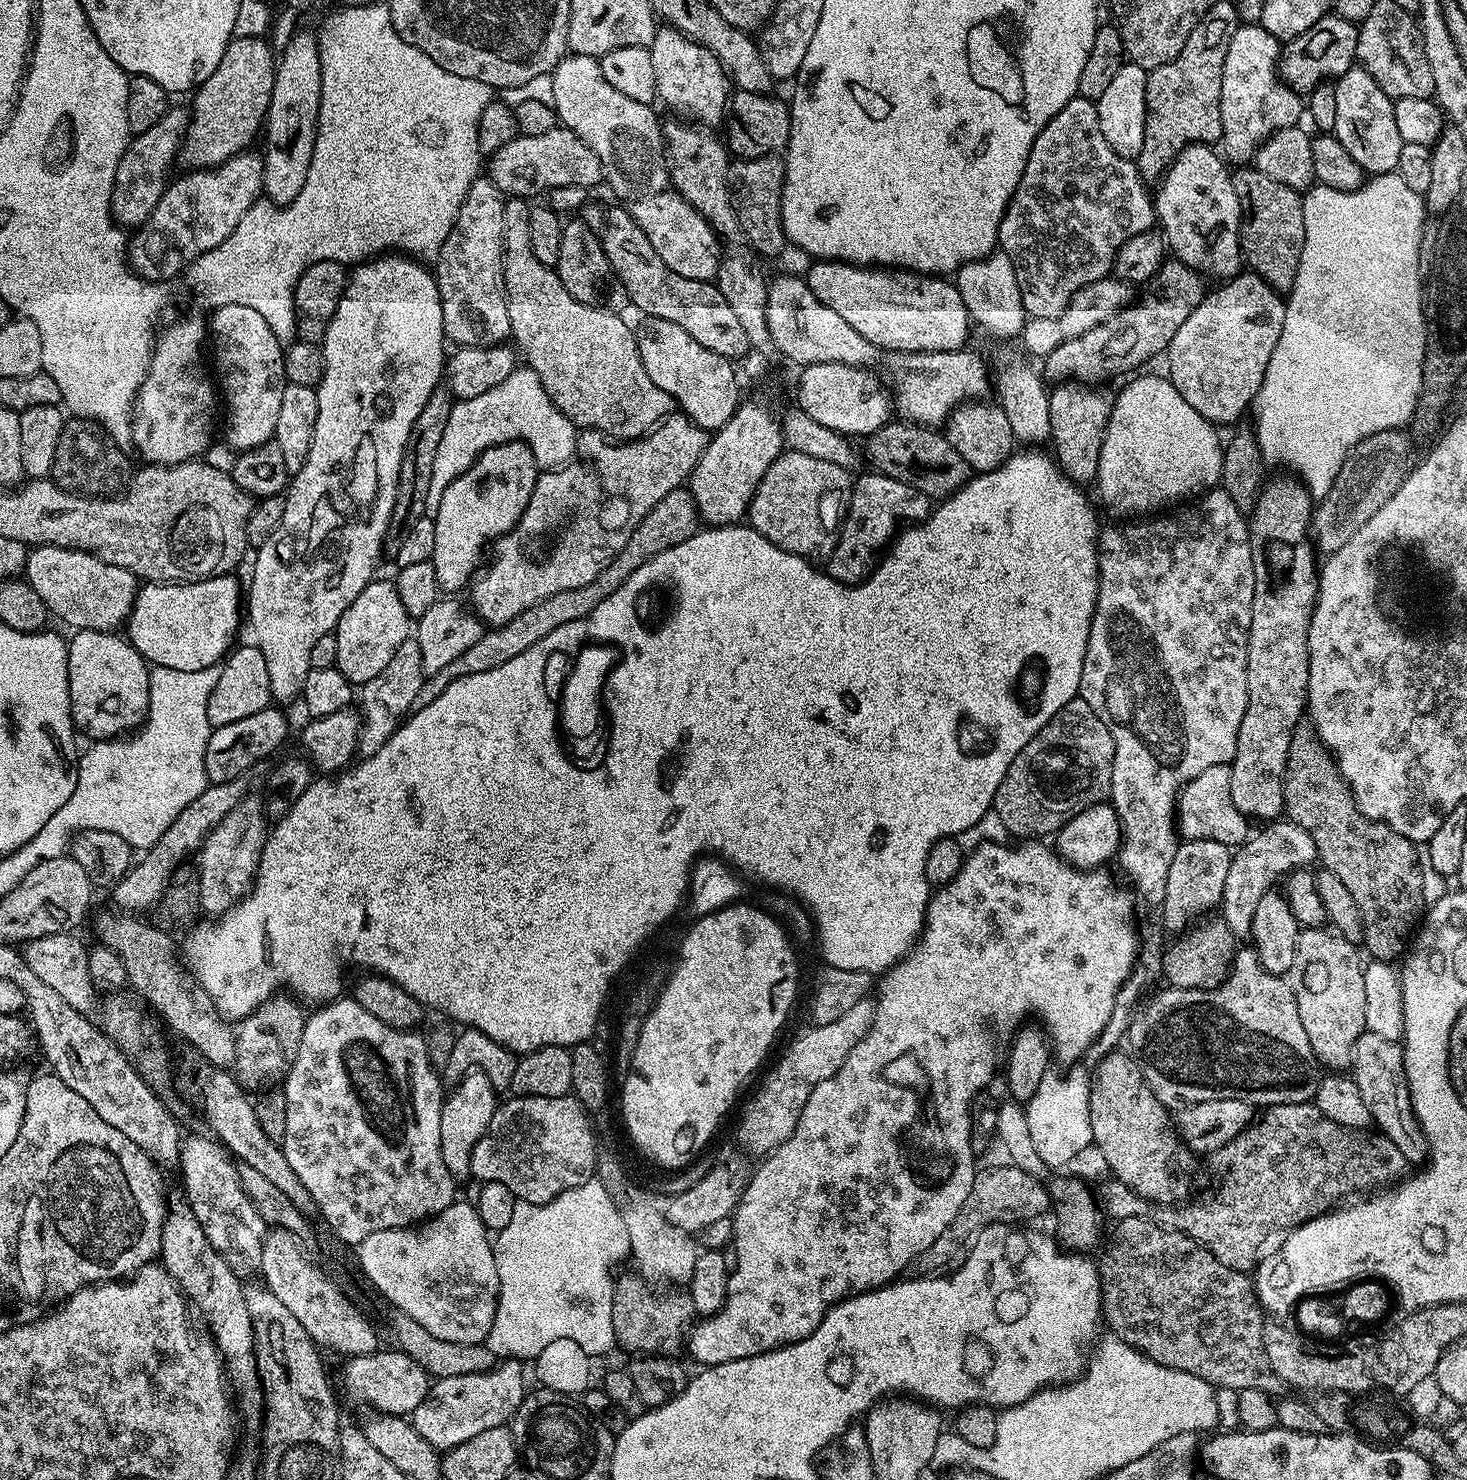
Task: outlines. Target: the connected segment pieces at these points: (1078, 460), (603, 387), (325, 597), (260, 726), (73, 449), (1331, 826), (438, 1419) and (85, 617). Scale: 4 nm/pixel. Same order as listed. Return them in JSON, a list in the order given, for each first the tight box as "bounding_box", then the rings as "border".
[{"bounding_box":[1049,382,1113,486],"border":[[[1060,382],[1049,391],[1051,451],[1060,468],[1081,486],[1095,485],[1098,474],[1098,458],[1102,454],[1102,442],[1110,422],[1113,393],[1104,386],[1085,386],[1075,382]]]},{"bounding_box":[504,198,674,442],"border":[[[508,198],[504,201],[504,292],[508,295],[510,326],[512,327],[511,339],[516,340],[515,347],[518,349],[523,363],[532,368],[534,374],[538,374],[538,378],[542,378],[542,387],[545,388],[546,394],[550,394],[550,402],[554,402],[554,406],[558,406],[558,410],[562,410],[562,414],[566,414],[566,418],[570,418],[570,422],[576,425],[577,429],[603,432],[605,436],[617,442],[639,440],[647,436],[660,421],[673,415],[674,401],[672,396],[666,394],[666,390],[658,390],[658,386],[654,386],[654,382],[650,382],[650,374],[646,374],[646,370],[642,366],[642,358],[636,341],[637,333],[620,317],[621,313],[619,311],[611,312],[605,308],[586,306],[582,302],[578,302],[578,298],[574,298],[574,294],[570,294],[570,290],[566,290],[566,286],[562,286],[560,275],[557,274],[555,268],[542,266],[542,262],[538,262],[538,258],[534,258],[534,250],[531,249],[530,244],[530,210],[532,207],[533,205],[524,198]]]},{"bounding_box":[246,254,446,701],"border":[[[380,254],[357,263],[351,269],[350,279],[344,285],[344,293],[340,295],[338,310],[328,319],[322,351],[324,369],[320,383],[316,385],[316,401],[318,402],[318,418],[314,422],[314,434],[310,442],[310,450],[306,454],[306,462],[302,470],[291,477],[284,496],[282,522],[278,522],[278,530],[270,534],[270,538],[255,549],[256,561],[254,574],[246,584],[246,620],[252,623],[254,643],[262,650],[262,658],[266,658],[266,666],[270,673],[270,690],[273,701],[292,700],[301,695],[306,674],[310,674],[310,650],[314,650],[318,638],[331,636],[336,631],[336,624],[342,614],[362,590],[374,580],[376,567],[380,564],[380,555],[385,555],[386,541],[390,518],[394,514],[394,498],[398,498],[398,470],[402,470],[402,454],[406,450],[406,438],[410,438],[410,426],[414,426],[414,418],[422,414],[422,406],[426,406],[426,398],[441,383],[446,372],[446,337],[442,322],[442,302],[440,291],[436,285],[436,277],[428,272],[421,261],[407,254]]]},{"bounding_box":[206,706,288,784],"border":[[[270,706],[242,718],[239,722],[230,722],[230,726],[213,728],[210,742],[206,746],[206,774],[214,784],[240,780],[243,772],[248,772],[259,760],[272,756],[284,744],[288,736],[288,720],[279,712],[279,707]]]},{"bounding_box":[52,418,130,497],"border":[[[68,418],[64,421],[64,429],[62,430],[62,438],[58,438],[58,450],[54,450],[54,466],[52,467],[52,479],[59,488],[65,488],[68,492],[79,492],[85,496],[102,496],[107,497],[109,494],[116,494],[121,491],[127,485],[130,479],[130,468],[128,472],[128,455],[129,453],[125,449],[119,448],[114,441],[112,441],[111,436],[96,423],[95,420],[85,420],[83,418]]]},{"bounding_box":[1284,726,1426,961],"border":[[[1308,726],[1297,728],[1290,742],[1284,775],[1284,812],[1289,821],[1310,834],[1319,852],[1319,863],[1338,874],[1346,890],[1354,894],[1364,923],[1362,944],[1366,952],[1368,947],[1369,957],[1373,961],[1399,961],[1426,908],[1421,853],[1419,856],[1417,845],[1398,830],[1360,813],[1331,751]]]},{"bounding_box":[410,1358,526,1450],"border":[[[504,1358],[488,1372],[439,1377],[429,1387],[428,1397],[412,1411],[410,1419],[414,1430],[437,1450],[451,1450],[474,1438],[474,1434],[482,1434],[482,1430],[505,1427],[526,1400],[524,1368],[521,1361]]]},{"bounding_box":[26,544,138,632],"border":[[[49,544],[33,547],[29,551],[26,579],[30,586],[34,586],[34,590],[38,590],[38,598],[46,602],[49,613],[53,617],[61,616],[72,630],[85,628],[99,632],[116,632],[123,629],[135,604],[138,589],[138,578],[130,570],[122,570],[122,566],[99,560],[88,552],[78,551],[77,548],[59,548]]]}]

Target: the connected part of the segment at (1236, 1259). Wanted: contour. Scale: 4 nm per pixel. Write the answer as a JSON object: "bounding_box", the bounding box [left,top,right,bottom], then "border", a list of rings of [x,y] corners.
{"bounding_box":[1171,1103,1409,1269],"border":[[[1315,1103],[1273,1104],[1261,1112],[1264,1113],[1261,1116],[1259,1113],[1242,1130],[1242,1134],[1211,1153],[1210,1160],[1216,1167],[1217,1178],[1220,1179],[1220,1185],[1213,1190],[1212,1196],[1204,1196],[1201,1200],[1189,1199],[1171,1209],[1171,1227],[1196,1240],[1227,1267],[1255,1269],[1259,1261],[1280,1247],[1280,1241],[1289,1230],[1339,1205],[1347,1192],[1356,1192],[1359,1188],[1376,1190],[1381,1186],[1391,1185],[1405,1179],[1409,1171],[1408,1159],[1387,1136],[1368,1136],[1372,1134],[1342,1126],[1326,1118],[1326,1114],[1318,1110]]]}

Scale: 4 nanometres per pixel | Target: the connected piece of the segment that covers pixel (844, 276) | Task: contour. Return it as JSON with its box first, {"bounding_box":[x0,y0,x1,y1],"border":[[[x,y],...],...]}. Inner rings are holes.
{"bounding_box":[806,260,974,353],"border":[[[816,260],[813,268],[806,273],[806,279],[814,298],[822,306],[830,306],[848,325],[854,326],[866,342],[890,352],[950,352],[959,353],[968,340],[968,331],[974,328],[972,317],[958,294],[951,279],[936,274],[909,272],[907,270],[873,270],[859,264],[846,264],[843,260]]]}

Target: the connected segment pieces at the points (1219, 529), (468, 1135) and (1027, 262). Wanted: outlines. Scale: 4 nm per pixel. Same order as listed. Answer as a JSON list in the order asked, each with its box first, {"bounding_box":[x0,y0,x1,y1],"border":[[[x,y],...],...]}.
[{"bounding_box":[1078,486,1256,905],"border":[[[1217,486],[1203,493],[1195,502],[1171,514],[1144,518],[1139,522],[1112,522],[1098,537],[1096,557],[1100,567],[1100,585],[1094,618],[1090,622],[1090,638],[1086,642],[1086,658],[1082,662],[1078,696],[1086,702],[1086,706],[1090,706],[1090,710],[1094,710],[1094,714],[1098,714],[1098,718],[1102,718],[1102,722],[1106,722],[1106,730],[1110,730],[1110,738],[1114,738],[1110,803],[1116,809],[1122,829],[1122,843],[1118,853],[1120,868],[1132,879],[1131,887],[1137,893],[1140,891],[1150,903],[1159,905],[1164,898],[1170,862],[1174,862],[1178,847],[1178,793],[1184,785],[1198,778],[1202,770],[1210,770],[1210,766],[1219,764],[1231,765],[1238,746],[1238,726],[1242,726],[1242,714],[1246,714],[1246,654],[1256,589],[1252,547],[1248,541],[1248,520],[1245,513],[1240,512],[1238,506],[1234,506],[1234,498],[1230,498],[1230,494],[1226,494],[1223,488]]]},{"bounding_box":[442,1072,498,1178],"border":[[[470,1072],[461,1078],[447,1093],[444,1101],[442,1118],[442,1158],[450,1170],[450,1174],[457,1178],[469,1175],[470,1154],[474,1146],[486,1134],[490,1120],[496,1113],[498,1103],[498,1089],[492,1085],[485,1072]]]},{"bounding_box":[998,94,1156,317],"border":[[[1078,94],[1073,100],[1066,102],[1066,106],[1062,106],[1062,110],[1058,110],[1058,114],[1054,114],[1054,118],[1050,118],[1050,122],[1046,122],[1042,134],[1038,134],[1038,138],[1030,150],[1026,170],[1012,195],[1011,203],[1008,204],[1008,208],[1004,212],[998,241],[999,247],[1008,255],[1011,265],[1014,266],[1014,272],[1018,277],[1018,286],[1022,290],[1022,302],[1026,306],[1029,317],[1056,317],[1066,308],[1070,298],[1082,286],[1105,279],[1113,271],[1116,251],[1124,244],[1123,236],[1130,239],[1134,234],[1149,231],[1156,220],[1154,200],[1150,195],[1150,188],[1149,192],[1148,188],[1149,185],[1141,178],[1140,171],[1136,169],[1136,161],[1122,158],[1118,154],[1114,154],[1114,150],[1110,150],[1110,142],[1106,142],[1106,138],[1102,134],[1102,126],[1098,126],[1098,110],[1093,101]]]}]

